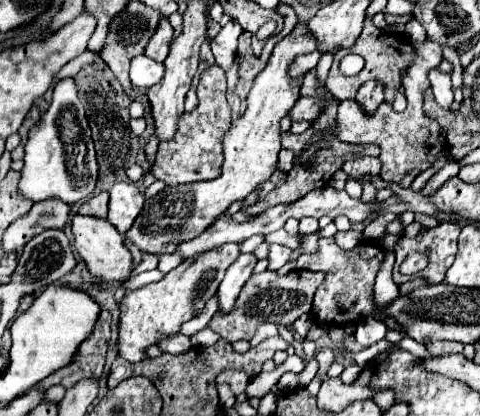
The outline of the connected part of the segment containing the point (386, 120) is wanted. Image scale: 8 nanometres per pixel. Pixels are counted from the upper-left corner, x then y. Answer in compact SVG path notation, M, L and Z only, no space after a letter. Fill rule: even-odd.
M434 41L414 45L416 59L410 65L407 73L402 77L405 89L407 107L403 112L396 112L382 103L374 113L366 113L356 99L346 99L338 107L338 137L346 143L376 143L382 149L382 171L380 177L386 181L402 181L402 187L408 187L418 173L428 169L436 155L446 149L446 143L440 139L440 125L430 119L422 105L424 105L424 91L430 87L428 71L442 61L442 47Z

